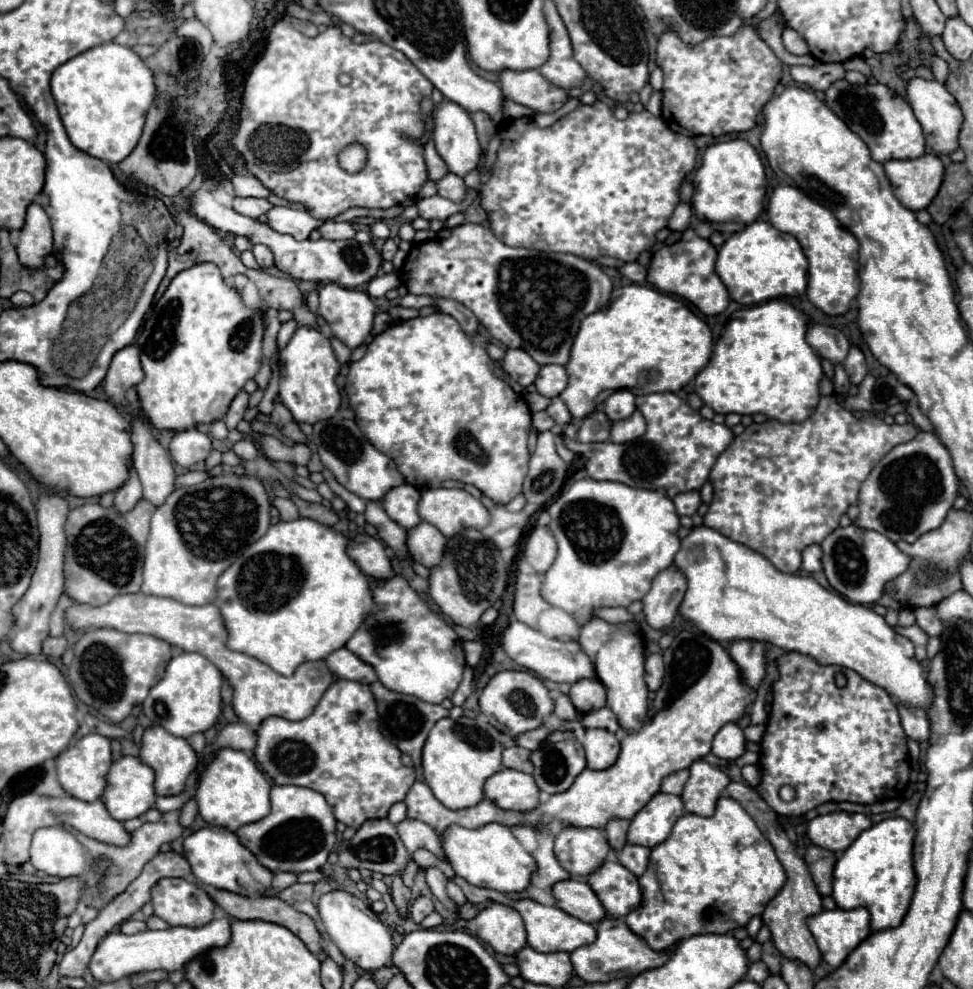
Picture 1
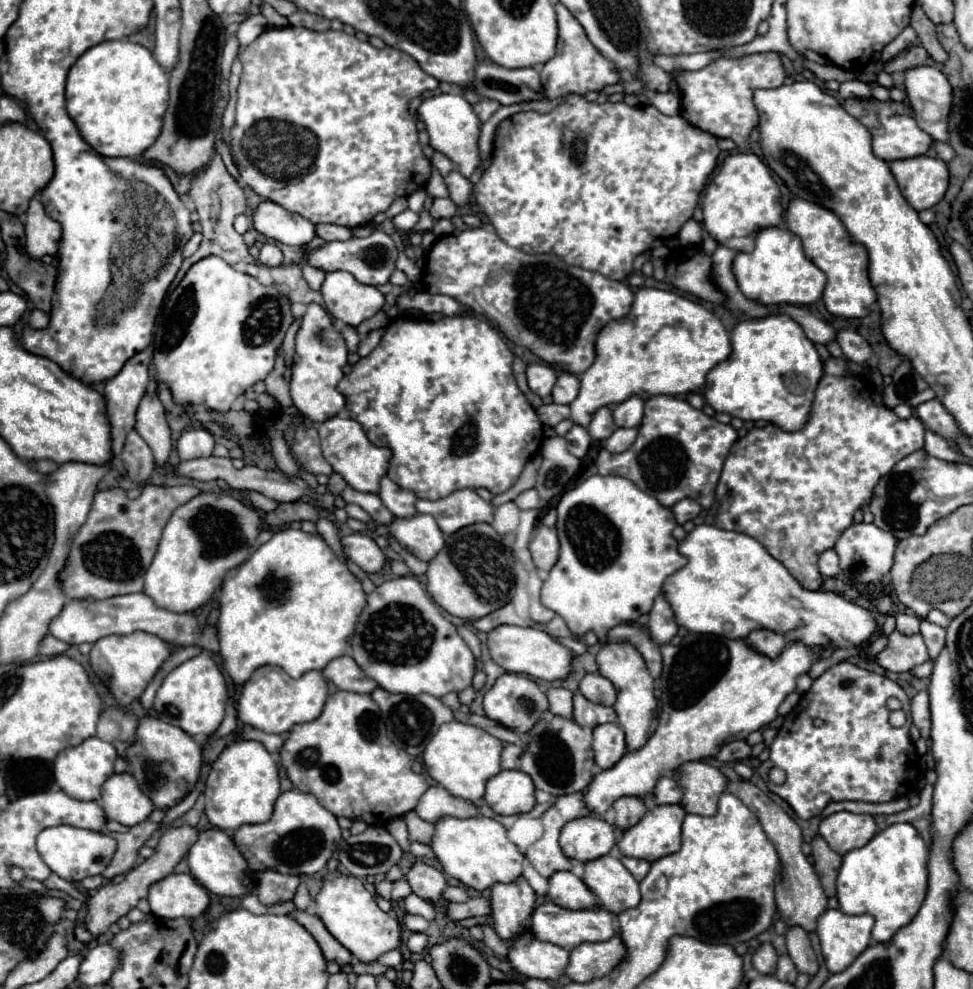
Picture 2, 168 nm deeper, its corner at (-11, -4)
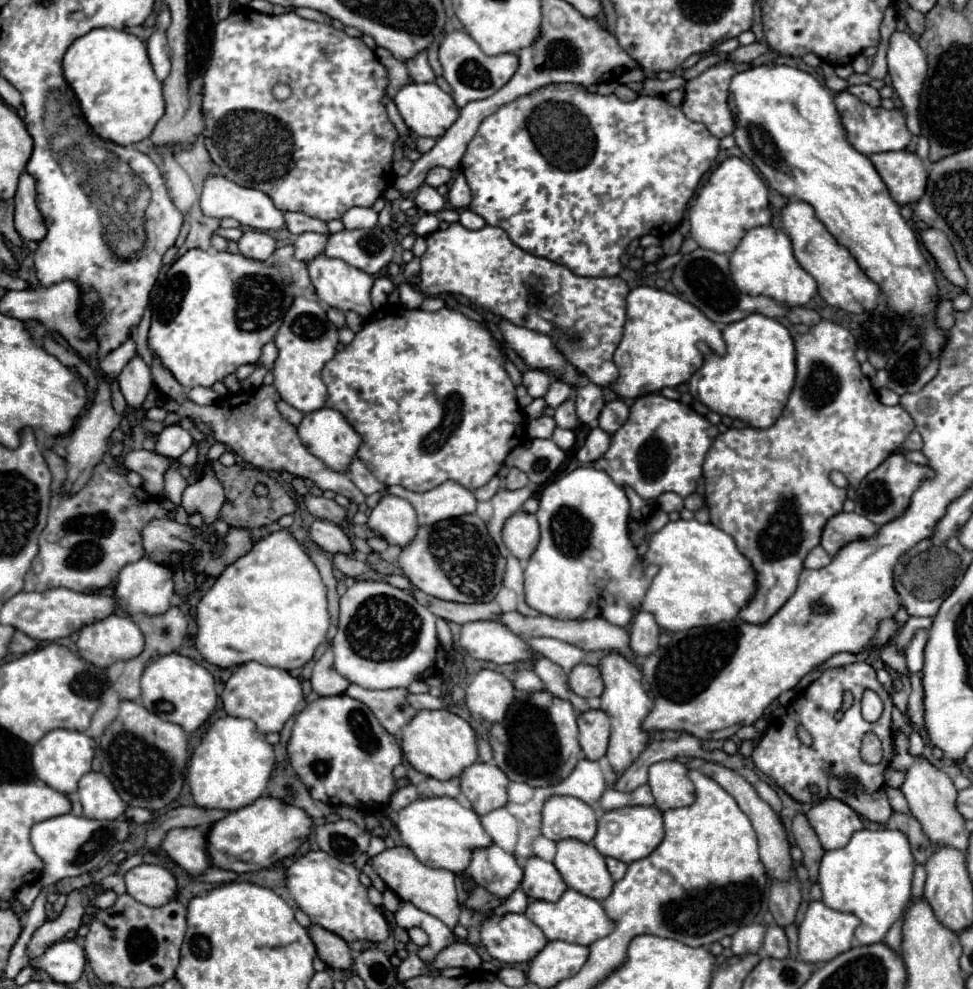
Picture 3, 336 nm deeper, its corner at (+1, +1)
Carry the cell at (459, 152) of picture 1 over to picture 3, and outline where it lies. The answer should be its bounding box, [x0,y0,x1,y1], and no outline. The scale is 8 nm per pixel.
[394,83,458,139]

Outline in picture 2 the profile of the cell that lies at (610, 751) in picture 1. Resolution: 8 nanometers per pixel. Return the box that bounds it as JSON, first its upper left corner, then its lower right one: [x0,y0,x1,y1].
[594,724,626,770]

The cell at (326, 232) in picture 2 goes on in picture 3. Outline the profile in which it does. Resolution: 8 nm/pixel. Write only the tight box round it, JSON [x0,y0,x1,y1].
[286,213,328,235]

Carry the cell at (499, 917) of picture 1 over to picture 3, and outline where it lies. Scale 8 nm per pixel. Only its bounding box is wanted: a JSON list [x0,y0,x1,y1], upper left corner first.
[466,845,522,899]

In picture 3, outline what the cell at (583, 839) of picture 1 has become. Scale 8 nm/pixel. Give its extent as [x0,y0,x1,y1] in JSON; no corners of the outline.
[542,797,598,843]

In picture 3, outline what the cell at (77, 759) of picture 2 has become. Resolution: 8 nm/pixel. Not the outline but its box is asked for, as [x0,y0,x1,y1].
[32,729,94,793]

